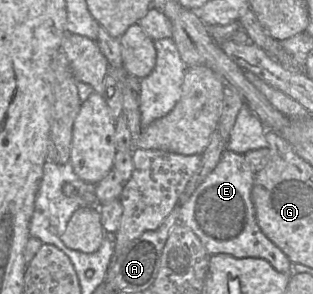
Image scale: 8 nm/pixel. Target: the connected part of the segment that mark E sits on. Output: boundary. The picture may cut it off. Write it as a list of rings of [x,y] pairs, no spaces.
[[[229,149],[222,152],[214,170],[178,205],[179,223],[189,227],[199,237],[209,255],[224,253],[235,258],[262,258],[278,272],[291,275],[291,261],[264,235],[257,223],[251,197],[255,173],[243,155]]]

